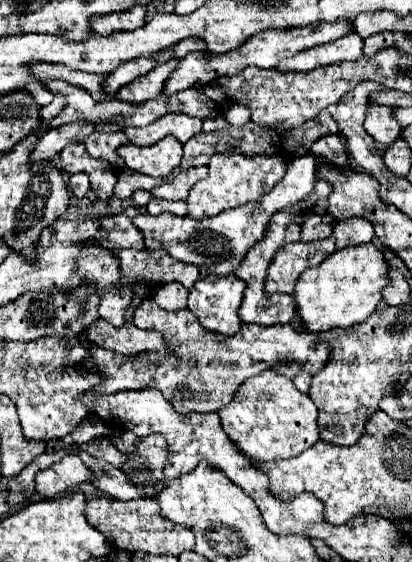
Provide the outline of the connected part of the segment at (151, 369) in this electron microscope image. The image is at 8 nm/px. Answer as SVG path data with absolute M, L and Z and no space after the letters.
M145 298L135 309L133 324L138 328L153 328L163 334L165 342L175 352L147 352L139 356L121 356L107 352L99 346L91 346L91 368L105 376L101 394L115 394L119 390L157 388L181 414L191 412L217 412L227 406L235 390L251 376L257 376L269 368L287 364L315 376L329 360L329 346L313 338L311 332L297 332L291 324L285 326L259 326L243 324L235 336L219 336L207 332L199 320L185 308L179 312L167 312L159 308L151 298Z

